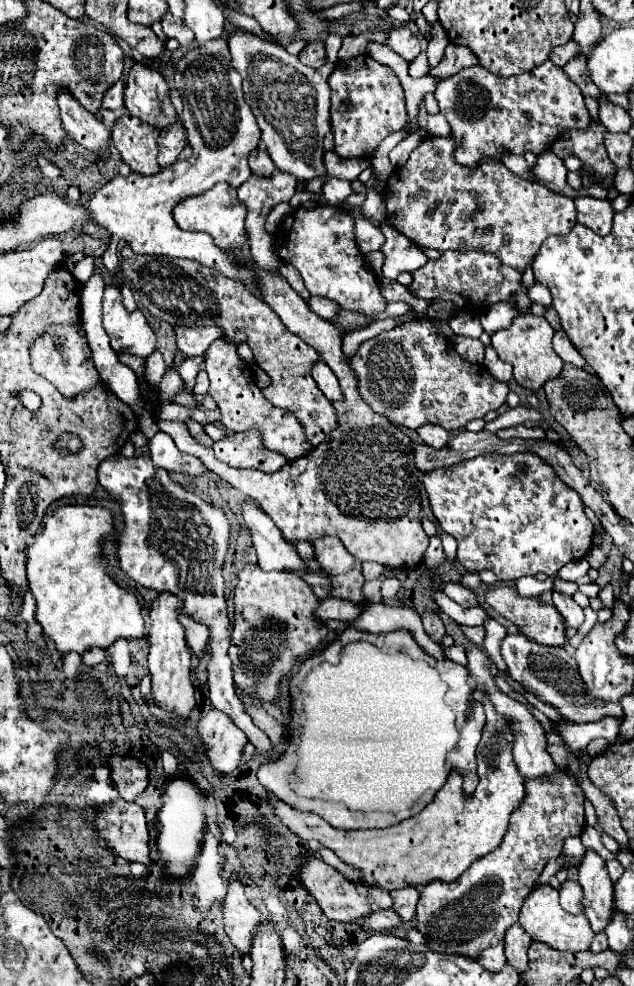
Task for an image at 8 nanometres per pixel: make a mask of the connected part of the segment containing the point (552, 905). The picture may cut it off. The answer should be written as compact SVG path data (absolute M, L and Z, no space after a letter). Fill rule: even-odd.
M538 884L528 894L528 898L524 900L520 908L518 924L534 942L544 942L550 948L560 950L560 952L584 952L590 948L590 942L594 938L592 928L588 926L588 920L582 914L568 914L566 910L562 910L558 902L558 890L552 888L550 884ZM532 894L536 896L532 898Z

